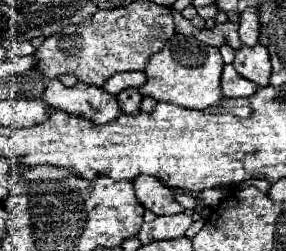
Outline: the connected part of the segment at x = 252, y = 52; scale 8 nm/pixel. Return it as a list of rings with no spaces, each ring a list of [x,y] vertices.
[[[262,44],[256,46],[242,46],[236,50],[234,56],[234,68],[240,72],[244,78],[256,82],[258,86],[268,86],[270,84],[270,54]]]

